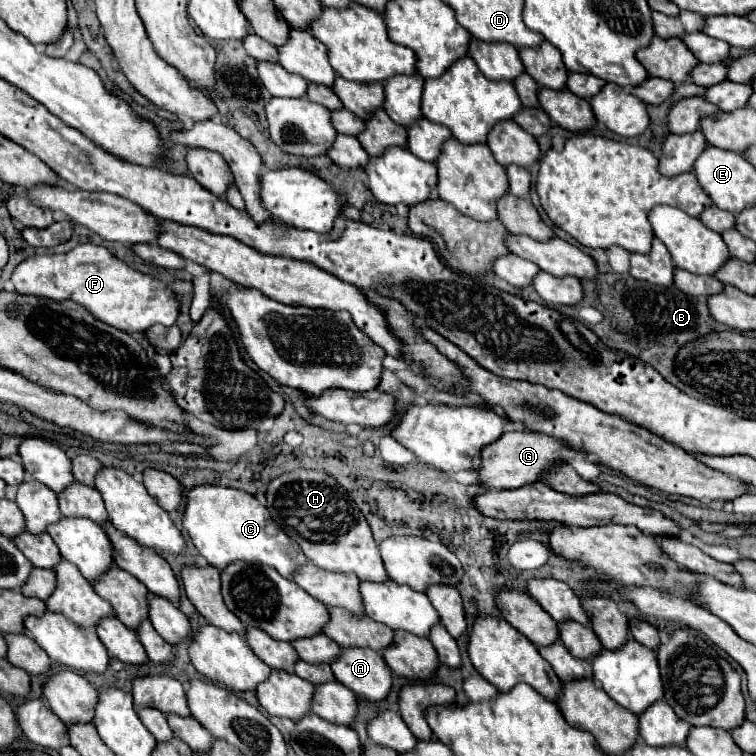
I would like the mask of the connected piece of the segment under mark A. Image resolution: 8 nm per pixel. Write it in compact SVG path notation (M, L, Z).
M342 648L330 668L340 684L368 700L382 700L392 688L390 670L372 648Z

